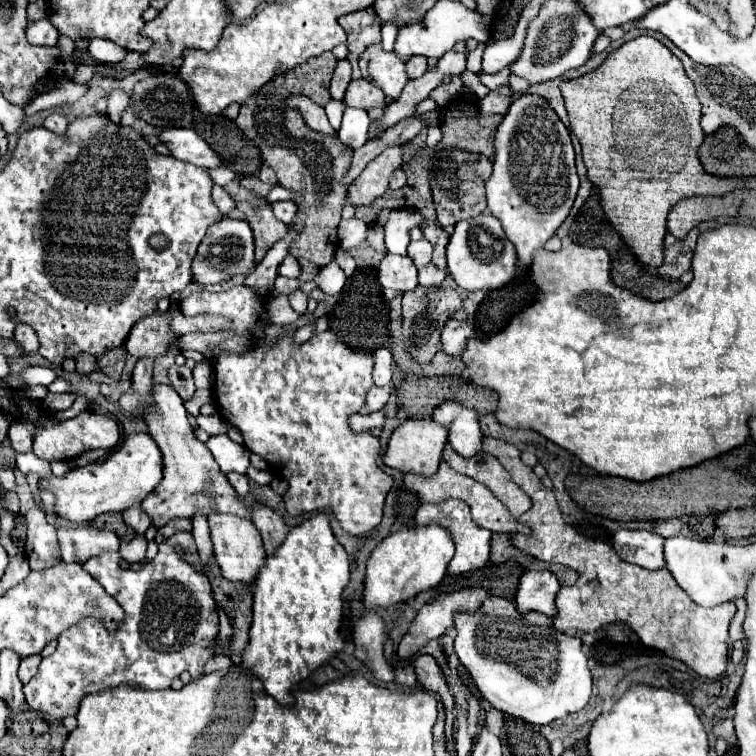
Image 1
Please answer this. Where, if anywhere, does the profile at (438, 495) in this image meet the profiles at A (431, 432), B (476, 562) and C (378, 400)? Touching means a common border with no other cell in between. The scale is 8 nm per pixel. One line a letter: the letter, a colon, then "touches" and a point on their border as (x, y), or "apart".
A: touches (424, 475)
B: touches (466, 505)
C: apart

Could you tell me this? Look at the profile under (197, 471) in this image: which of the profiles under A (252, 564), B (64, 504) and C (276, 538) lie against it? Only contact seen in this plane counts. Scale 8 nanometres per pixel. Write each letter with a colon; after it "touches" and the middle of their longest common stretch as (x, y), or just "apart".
A: touches (229, 513)
B: touches (162, 464)
C: touches (250, 511)

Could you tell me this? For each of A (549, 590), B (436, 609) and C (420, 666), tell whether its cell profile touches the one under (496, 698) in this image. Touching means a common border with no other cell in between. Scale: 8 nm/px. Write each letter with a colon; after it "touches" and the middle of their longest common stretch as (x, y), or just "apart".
A: touches (530, 611)
B: touches (464, 611)
C: apart

